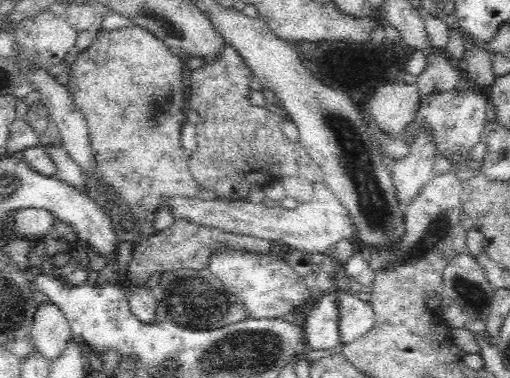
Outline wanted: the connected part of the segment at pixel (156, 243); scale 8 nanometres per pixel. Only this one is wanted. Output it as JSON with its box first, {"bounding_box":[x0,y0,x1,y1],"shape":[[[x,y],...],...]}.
{"bounding_box":[128,220,272,283],"shape":[[[174,220],[173,225],[158,234],[153,234],[143,239],[134,247],[134,252],[129,260],[128,275],[136,283],[146,283],[150,277],[159,271],[167,269],[205,269],[209,257],[213,255],[213,249],[217,245],[236,245],[237,249],[250,249],[251,253],[267,253],[272,244],[265,240],[223,232],[219,229],[201,227],[187,220]]]}

